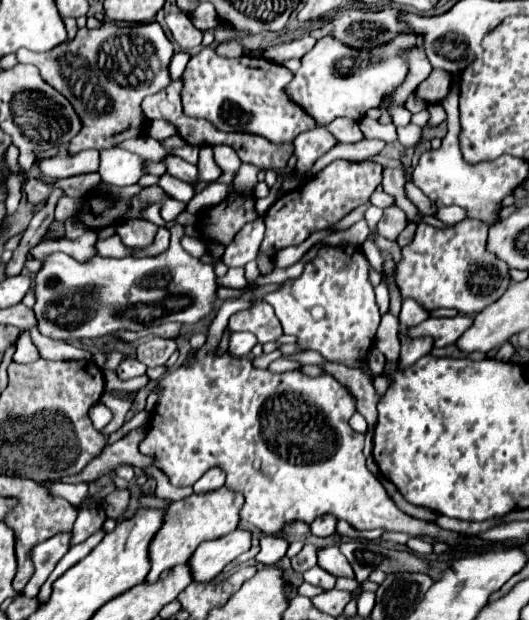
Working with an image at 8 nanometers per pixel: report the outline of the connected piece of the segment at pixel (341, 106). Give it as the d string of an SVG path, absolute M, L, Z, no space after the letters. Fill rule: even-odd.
M413 34L397 36L397 40L389 42L387 46L373 48L373 50L355 50L345 48L339 40L325 36L317 40L315 48L301 58L301 68L295 72L293 84L289 84L289 96L297 100L309 114L315 116L317 124L327 126L331 120L339 116L347 116L353 120L361 120L369 108L381 106L381 100L405 78L407 64L399 56L399 50L407 50L415 44ZM343 58L359 60L359 66L351 74L341 74L337 70L337 62Z

